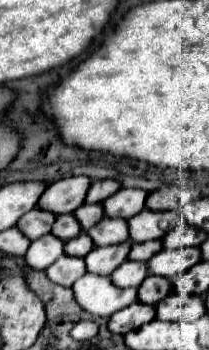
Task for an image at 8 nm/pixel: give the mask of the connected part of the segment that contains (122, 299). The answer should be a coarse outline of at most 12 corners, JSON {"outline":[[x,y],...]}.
{"outline":[[79,277],[73,293],[97,317],[137,301],[137,289],[119,289],[111,277]]}

